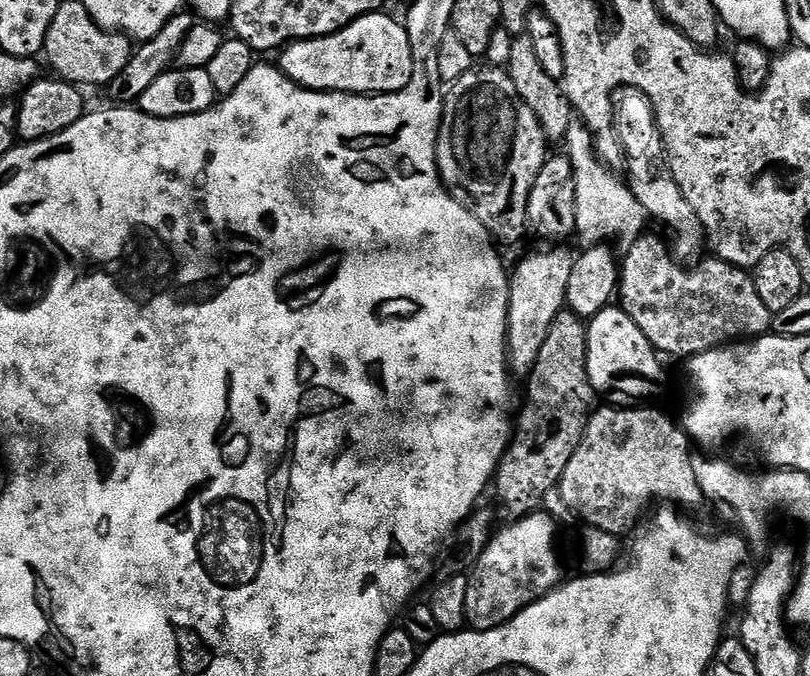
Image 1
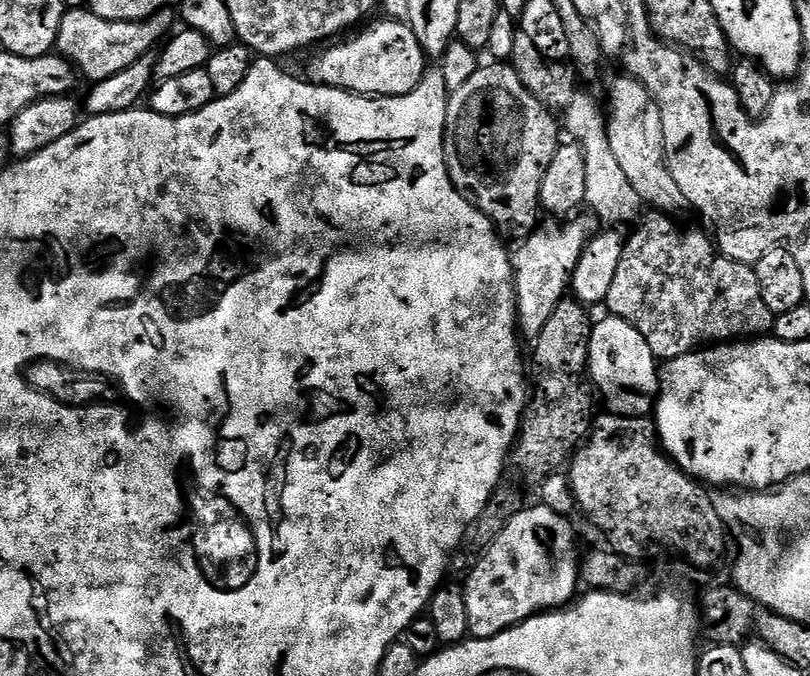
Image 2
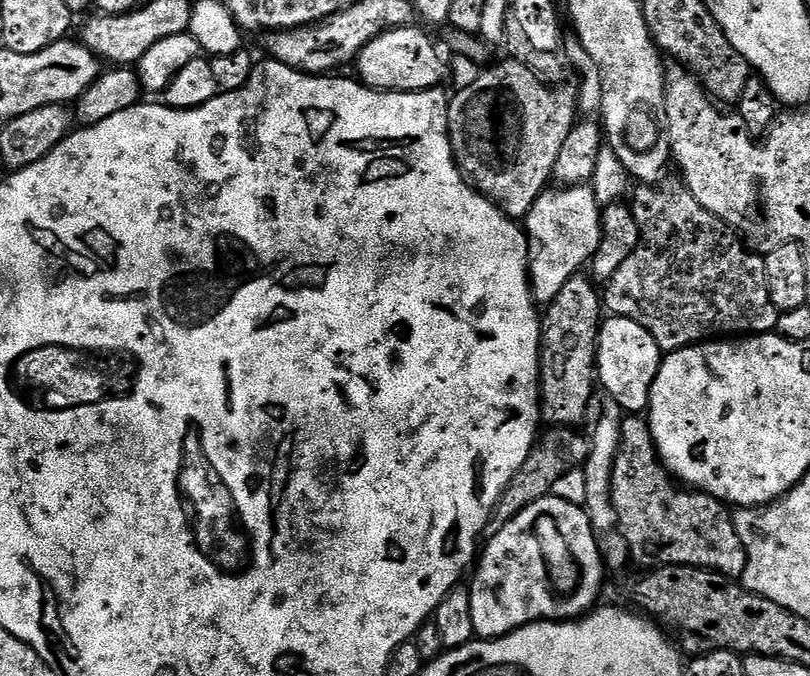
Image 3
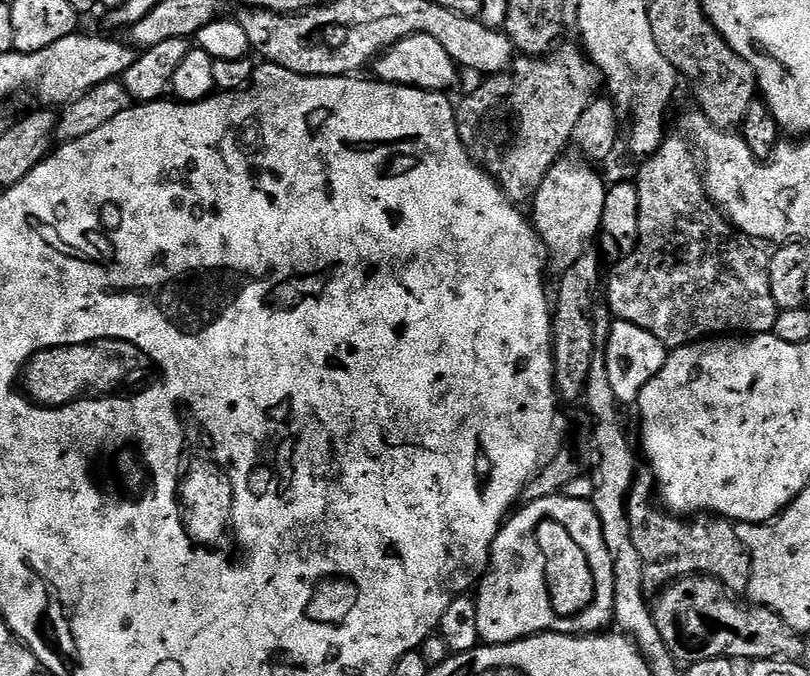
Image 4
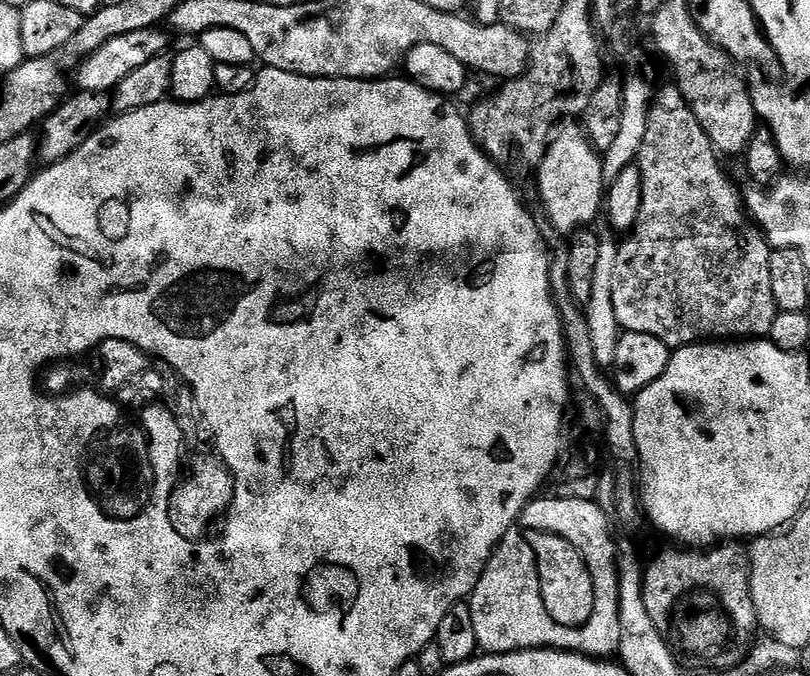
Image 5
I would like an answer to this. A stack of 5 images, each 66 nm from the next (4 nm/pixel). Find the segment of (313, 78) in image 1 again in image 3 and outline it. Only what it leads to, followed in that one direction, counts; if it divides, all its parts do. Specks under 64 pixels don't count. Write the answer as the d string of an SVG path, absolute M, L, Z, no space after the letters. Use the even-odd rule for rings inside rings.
M416 27L389 28L370 41L354 61L359 83L377 92L421 92L441 87L449 75L449 65L440 57L435 42Z

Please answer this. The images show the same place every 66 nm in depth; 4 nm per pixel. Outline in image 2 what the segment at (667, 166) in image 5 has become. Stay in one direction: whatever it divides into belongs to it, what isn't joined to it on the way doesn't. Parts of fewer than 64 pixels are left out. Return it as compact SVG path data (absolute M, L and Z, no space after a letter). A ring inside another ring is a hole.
M662 219L666 220L658 221L656 228L660 231L664 244L662 241L656 240L656 236L652 232L636 232L632 237L630 235L627 237L624 253L622 254L622 262L618 262L618 270L614 273L614 283L610 285L610 294L606 301L607 311L611 315L617 316L619 320L630 322L630 326L634 326L634 330L638 330L638 334L642 334L642 338L646 338L652 353L664 362L679 356L685 356L688 352L697 351L701 346L712 346L717 342L736 342L741 338L760 338L765 334L771 333L774 317L770 310L766 310L766 302L762 302L762 290L758 286L758 274L755 267L733 260L731 256L723 255L717 241L711 235L708 237L704 232L684 232L679 236L676 233L675 226L668 221L671 219Z

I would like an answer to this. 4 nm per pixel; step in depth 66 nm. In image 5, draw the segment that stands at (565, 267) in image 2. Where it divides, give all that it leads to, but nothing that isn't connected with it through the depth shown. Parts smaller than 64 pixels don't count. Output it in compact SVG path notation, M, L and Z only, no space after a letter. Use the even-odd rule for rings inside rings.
M565 123L563 127L553 135L546 154L539 162L538 171L540 171L540 173L537 174L537 181L535 181L541 194L541 200L545 204L546 214L549 215L554 226L565 234L573 234L595 225L598 220L596 215L598 215L599 212L601 215L606 201L606 187L603 184L603 162L601 160L601 153L592 147L592 143L590 143L587 136L584 135L583 127L576 125L575 128L572 124L575 123Z

